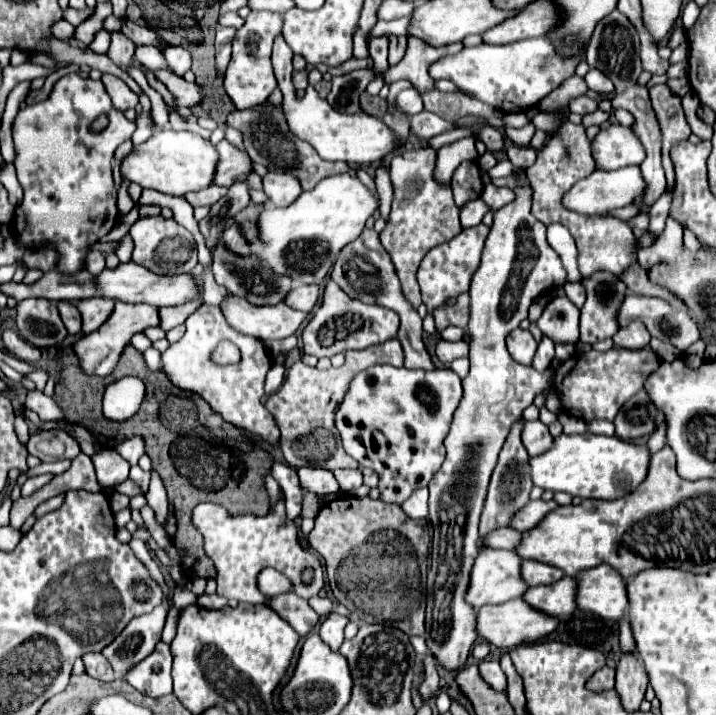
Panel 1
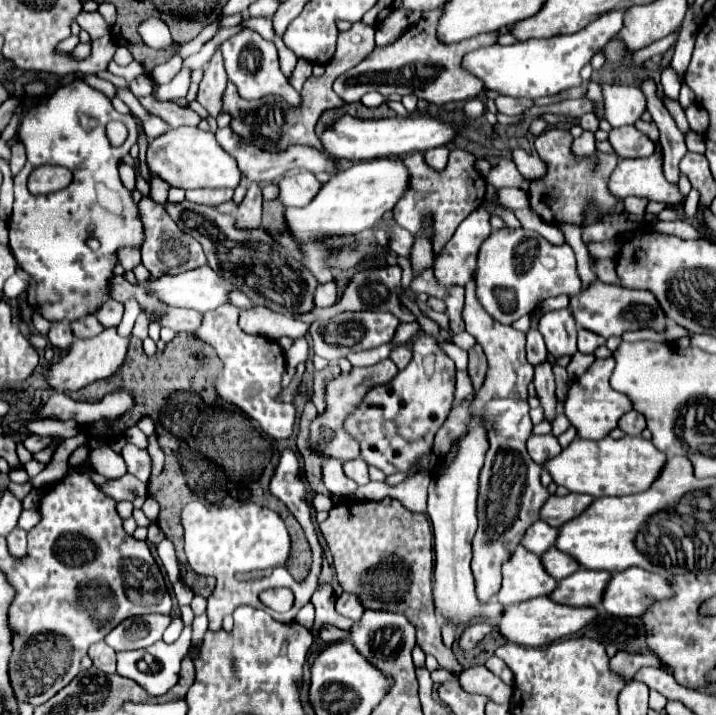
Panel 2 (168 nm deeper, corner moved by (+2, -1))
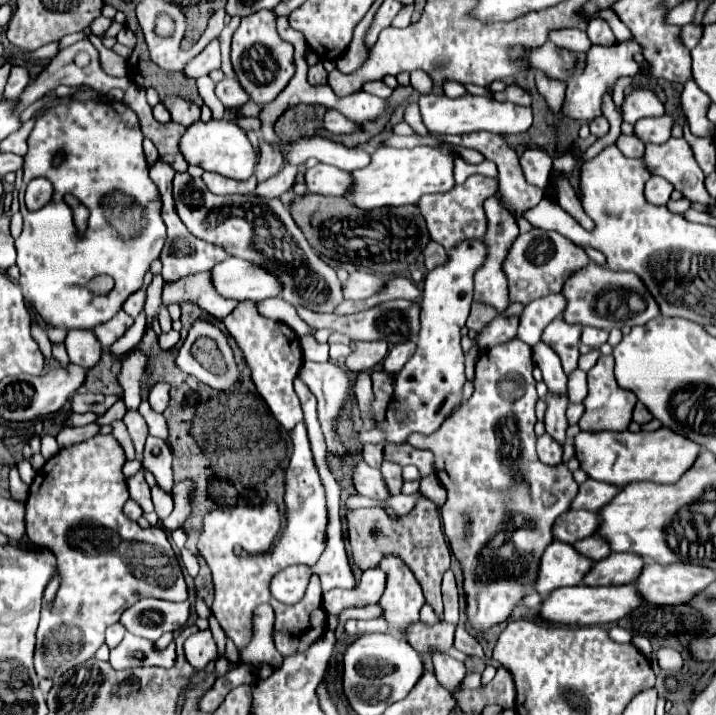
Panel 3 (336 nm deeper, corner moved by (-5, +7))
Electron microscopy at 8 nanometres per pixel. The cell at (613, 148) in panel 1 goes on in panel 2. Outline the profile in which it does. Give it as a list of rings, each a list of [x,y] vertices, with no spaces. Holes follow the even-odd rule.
[[[634,125],[618,127],[610,131],[608,141],[614,145],[618,157],[650,157],[656,149],[656,143],[638,131]]]

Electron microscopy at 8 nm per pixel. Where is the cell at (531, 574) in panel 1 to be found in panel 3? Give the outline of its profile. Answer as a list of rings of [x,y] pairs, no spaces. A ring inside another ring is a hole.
[[[591,535],[587,539],[579,539],[577,543],[573,543],[575,551],[579,551],[581,555],[587,555],[591,561],[599,561],[603,557],[607,557],[611,551],[609,551],[609,545],[599,539],[597,535]]]

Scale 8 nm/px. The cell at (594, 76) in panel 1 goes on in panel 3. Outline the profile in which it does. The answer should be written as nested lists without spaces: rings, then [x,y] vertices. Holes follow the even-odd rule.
[[[639,87],[639,89],[633,89],[631,93],[625,95],[621,111],[623,111],[623,121],[635,123],[641,117],[659,117],[659,115],[663,115],[665,107],[651,89]]]

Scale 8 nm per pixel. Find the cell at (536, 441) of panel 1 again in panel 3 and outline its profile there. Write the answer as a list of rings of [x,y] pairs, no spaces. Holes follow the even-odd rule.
[[[541,435],[537,437],[537,455],[545,465],[559,465],[563,457],[563,447],[561,443],[555,443],[551,435]]]

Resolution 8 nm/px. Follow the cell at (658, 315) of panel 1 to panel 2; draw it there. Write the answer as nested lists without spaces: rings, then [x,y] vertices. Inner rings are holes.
[[[592,281],[588,287],[584,287],[578,295],[570,297],[570,311],[574,321],[602,337],[612,337],[612,335],[622,335],[624,331],[630,329],[642,329],[642,327],[652,327],[656,331],[662,331],[666,327],[664,313],[660,311],[660,305],[656,303],[656,297],[650,291],[642,289],[630,289],[622,285],[606,285],[602,281]]]

